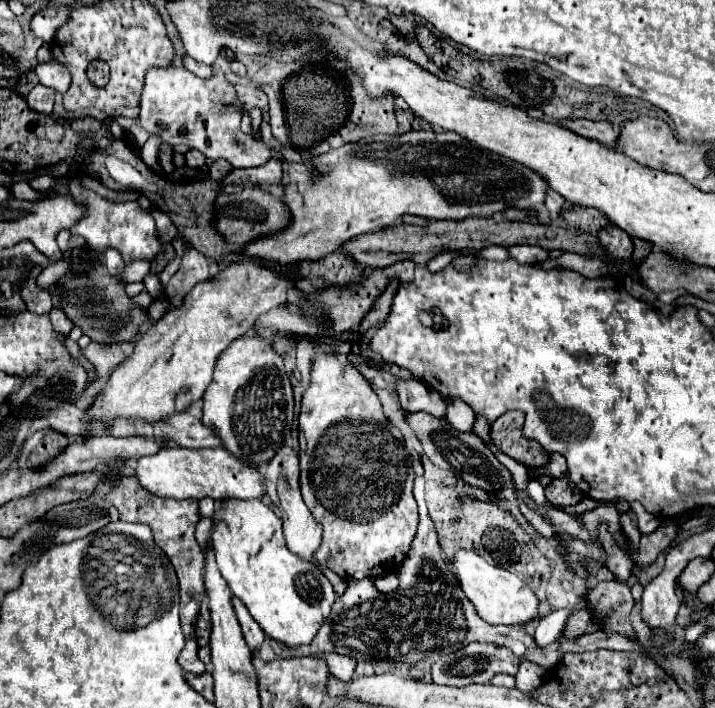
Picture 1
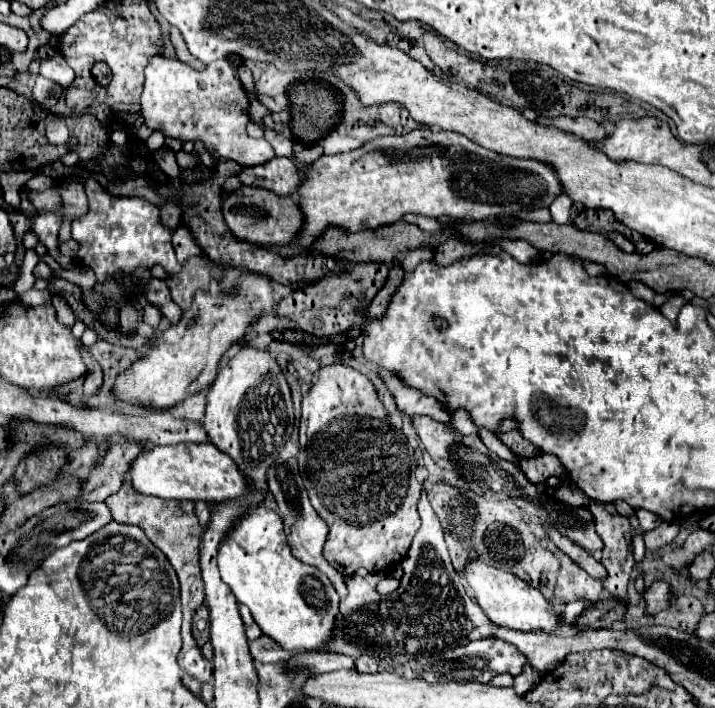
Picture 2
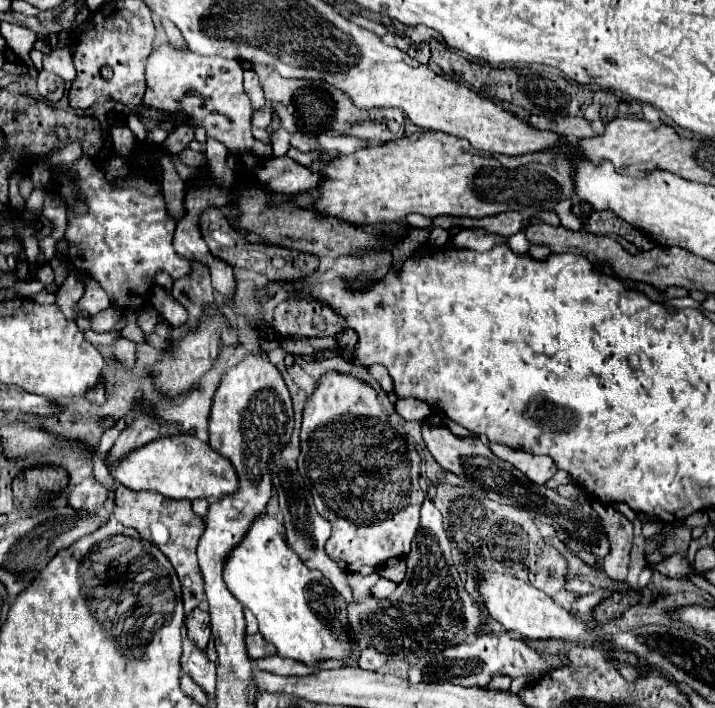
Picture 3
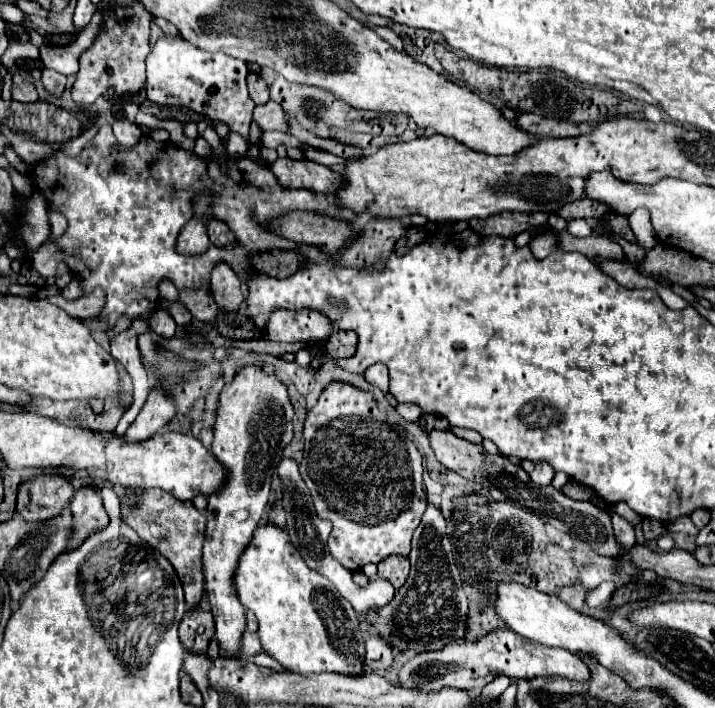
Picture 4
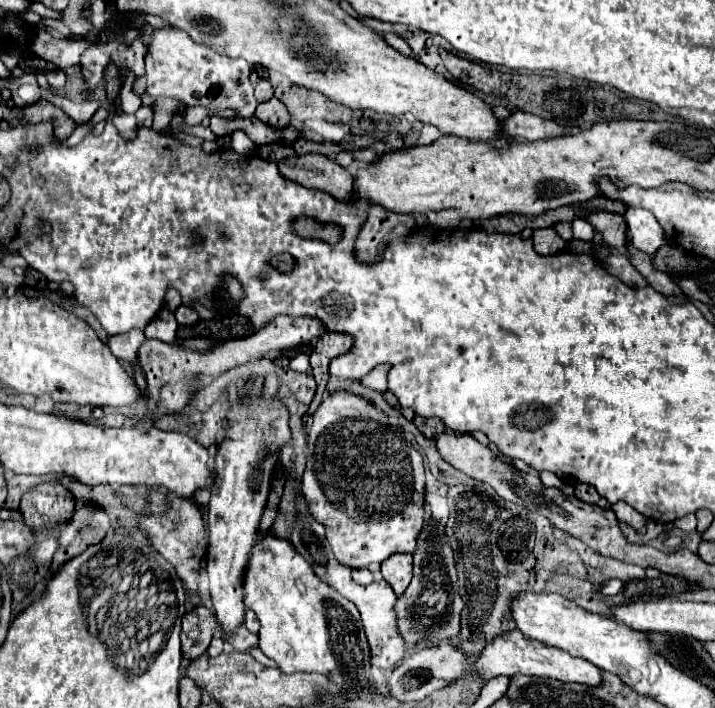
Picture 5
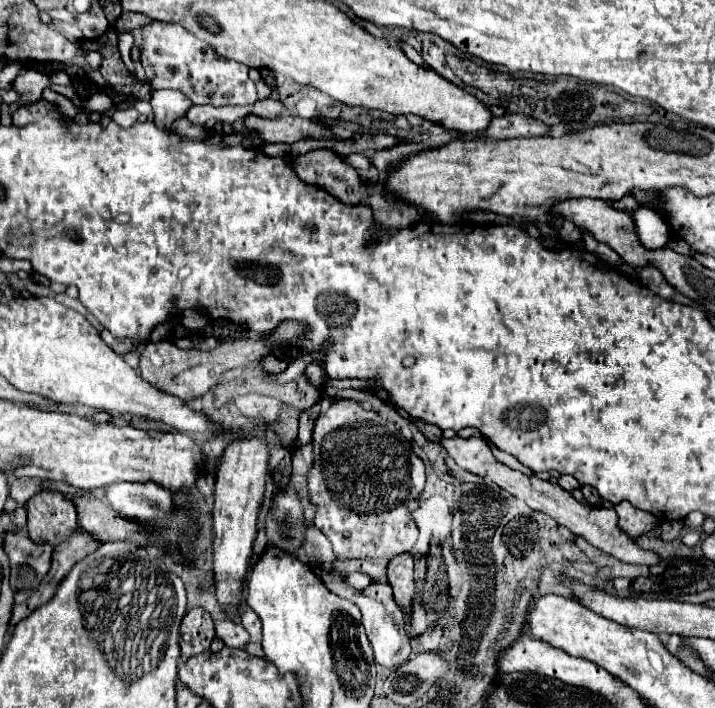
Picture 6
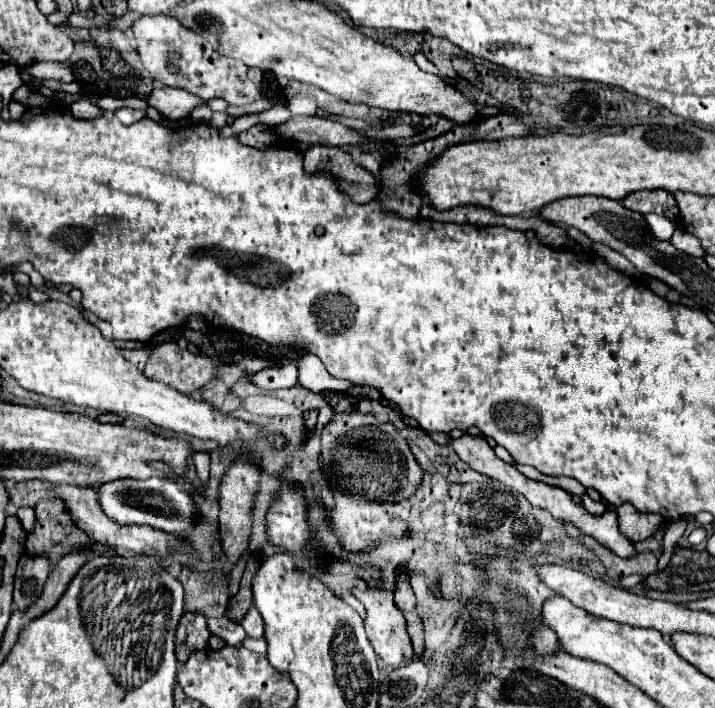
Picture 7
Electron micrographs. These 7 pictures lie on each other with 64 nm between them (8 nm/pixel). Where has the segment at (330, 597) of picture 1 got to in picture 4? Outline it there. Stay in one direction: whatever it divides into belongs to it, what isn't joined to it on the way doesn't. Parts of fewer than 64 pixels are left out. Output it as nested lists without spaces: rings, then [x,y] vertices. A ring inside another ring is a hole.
[[[266,522],[256,528],[248,548],[244,548],[238,558],[232,580],[242,606],[252,610],[258,618],[258,636],[264,652],[274,656],[282,666],[294,672],[356,674],[364,670],[364,634],[360,622],[356,620],[352,604],[348,604],[348,600],[344,600],[340,592],[336,592],[330,580],[304,564],[304,558],[300,556],[300,552],[296,552],[296,548],[292,548],[288,534],[280,526]]]

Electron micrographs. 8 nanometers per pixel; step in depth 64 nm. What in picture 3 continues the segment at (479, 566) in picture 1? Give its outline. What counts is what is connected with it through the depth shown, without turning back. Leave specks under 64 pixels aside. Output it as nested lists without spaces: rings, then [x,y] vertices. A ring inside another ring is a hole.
[[[486,570],[476,576],[476,584],[478,584],[478,592],[482,596],[482,602],[488,610],[488,616],[492,620],[496,620],[498,624],[502,624],[512,636],[532,638],[532,640],[536,640],[536,638],[564,638],[570,642],[584,642],[584,644],[602,642],[602,638],[598,634],[594,634],[592,630],[588,630],[586,624],[576,622],[568,610],[564,610],[560,604],[556,604],[542,590],[534,588],[530,582],[524,582],[524,580],[510,576],[510,574]]]

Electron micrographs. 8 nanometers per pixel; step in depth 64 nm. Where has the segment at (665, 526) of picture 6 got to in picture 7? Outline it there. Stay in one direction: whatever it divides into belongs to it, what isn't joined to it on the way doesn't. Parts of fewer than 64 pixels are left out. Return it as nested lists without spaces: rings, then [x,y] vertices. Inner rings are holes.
[[[684,519],[671,522],[665,527],[663,537],[663,554],[658,559],[658,571],[664,570],[670,563],[675,542],[677,542],[684,534],[686,527],[687,522]]]

